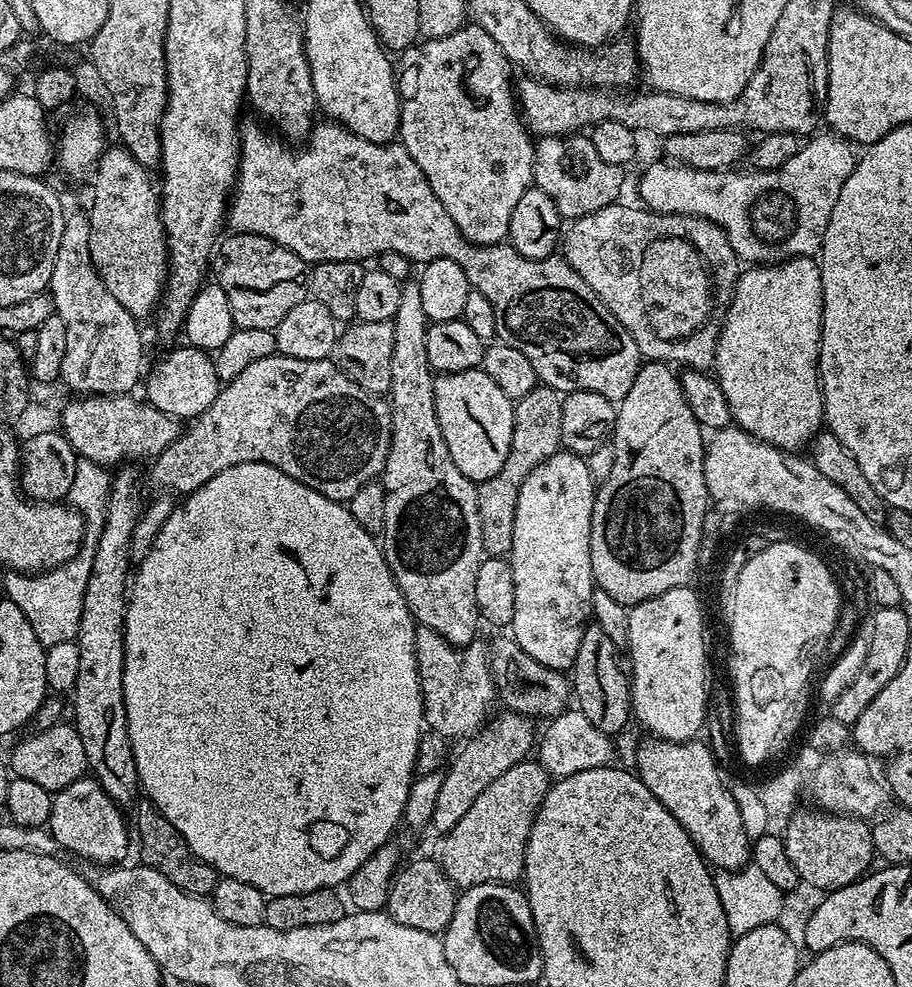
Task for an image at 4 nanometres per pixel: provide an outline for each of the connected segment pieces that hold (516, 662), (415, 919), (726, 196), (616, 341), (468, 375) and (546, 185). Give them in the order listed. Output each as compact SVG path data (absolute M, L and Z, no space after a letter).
M511 635L497 636L500 637L488 648L488 667L496 682L499 699L504 699L503 707L519 716L541 716L544 722L565 711L574 696L571 679L564 672L555 672L552 668L542 666L542 662L534 662L534 658L530 658L530 654L526 654L526 650L522 650L522 646L518 646Z
M439 859L412 860L406 864L392 878L386 905L388 916L394 918L394 922L402 922L402 926L410 926L414 930L443 933L454 914L458 895L456 885L440 869Z
M835 134L820 135L813 135L786 166L765 172L711 172L675 162L652 164L640 176L639 203L653 212L701 216L714 222L723 229L737 257L752 266L778 264L795 256L815 257L830 214L834 214L834 202L858 159L849 141Z
M317 123L313 127L306 143L297 147L300 148L297 152L287 148L290 146L273 135L267 127L264 129L260 124L243 125L240 133L240 166L236 169L236 183L226 209L226 224L229 229L232 227L233 233L262 234L266 238L286 246L286 250L298 254L298 258L308 261L309 265L334 262L335 260L368 262L371 256L372 259L378 258L383 252L406 254L408 260L420 266L427 264L429 260L450 258L454 262L458 262L458 266L462 266L462 270L466 270L466 278L471 291L483 294L490 301L490 306L494 306L494 322L498 322L496 334L499 343L514 346L514 350L526 354L526 358L530 358L530 366L534 366L537 381L541 385L554 388L561 394L578 390L594 390L594 394L602 394L602 398L610 398L613 402L619 402L622 398L626 398L630 386L634 386L634 378L638 374L638 370L642 367L642 357L638 346L634 342L634 338L630 338L626 326L622 326L622 322L618 322L618 318L614 318L614 314L610 314L610 310L602 302L602 298L598 298L598 294L594 294L594 290L590 290L590 286L586 286L586 282L582 282L580 275L568 265L567 260L556 254L547 256L545 260L526 258L522 254L518 254L518 250L514 250L512 245L507 242L471 244L458 230L454 218L450 218L450 214L446 214L446 206L442 206L442 202L438 202L438 194L434 194L434 190L430 190L430 182L426 182L426 174L422 174L422 170L418 170L418 162L414 162L414 158L410 158L410 154L405 150L403 144L399 142L375 144L354 134L343 124L323 123Z
M471 368L465 372L445 372L435 377L434 410L438 414L438 426L442 426L442 438L446 438L446 446L450 450L450 458L454 458L454 466L458 466L458 470L462 470L462 474L466 474L466 478L479 482L498 474L498 470L502 470L502 462L506 462L506 454L510 454L510 438L514 434L513 407L513 401L509 400L506 394L502 394L502 390L498 390L498 386L494 386L494 382L490 382L490 378L480 368Z
M584 134L546 136L535 141L536 161L532 178L535 187L546 190L558 206L561 217L576 220L613 203L624 184L621 165L602 162L591 139Z

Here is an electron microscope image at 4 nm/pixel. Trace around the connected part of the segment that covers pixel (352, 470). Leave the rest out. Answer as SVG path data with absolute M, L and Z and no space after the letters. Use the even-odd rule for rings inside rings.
M277 354L246 366L238 378L221 387L207 410L191 421L192 432L181 431L177 440L155 456L151 461L153 482L169 493L187 494L230 466L269 464L326 498L350 501L362 486L373 483L383 473L392 441L392 405L383 395L362 390L358 382L330 365L322 360Z

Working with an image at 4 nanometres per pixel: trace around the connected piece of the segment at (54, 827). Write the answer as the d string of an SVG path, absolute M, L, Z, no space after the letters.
M85 774L80 780L71 782L65 789L53 795L52 809L46 827L63 851L65 848L66 851L73 852L74 855L81 856L84 860L92 860L88 862L96 866L116 866L127 861L124 859L128 856L128 832L130 836L129 821L127 824L120 812L123 812L121 805L112 801L110 794L106 794L106 790L97 780Z

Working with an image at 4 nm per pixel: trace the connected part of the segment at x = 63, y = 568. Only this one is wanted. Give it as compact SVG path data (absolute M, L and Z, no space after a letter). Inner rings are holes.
M77 459L74 482L70 482L70 490L66 500L84 518L84 541L80 544L78 554L67 560L66 563L59 564L57 568L50 568L46 572L29 574L8 570L3 573L5 575L3 595L10 602L14 602L14 606L18 606L18 610L22 610L22 614L26 614L38 642L43 644L45 648L54 646L58 642L70 642L76 639L80 615L82 614L82 598L86 594L86 582L90 582L90 570L94 566L94 554L98 550L98 538L102 538L102 526L106 522L106 506L111 489L112 476L105 465L96 464L93 460Z

